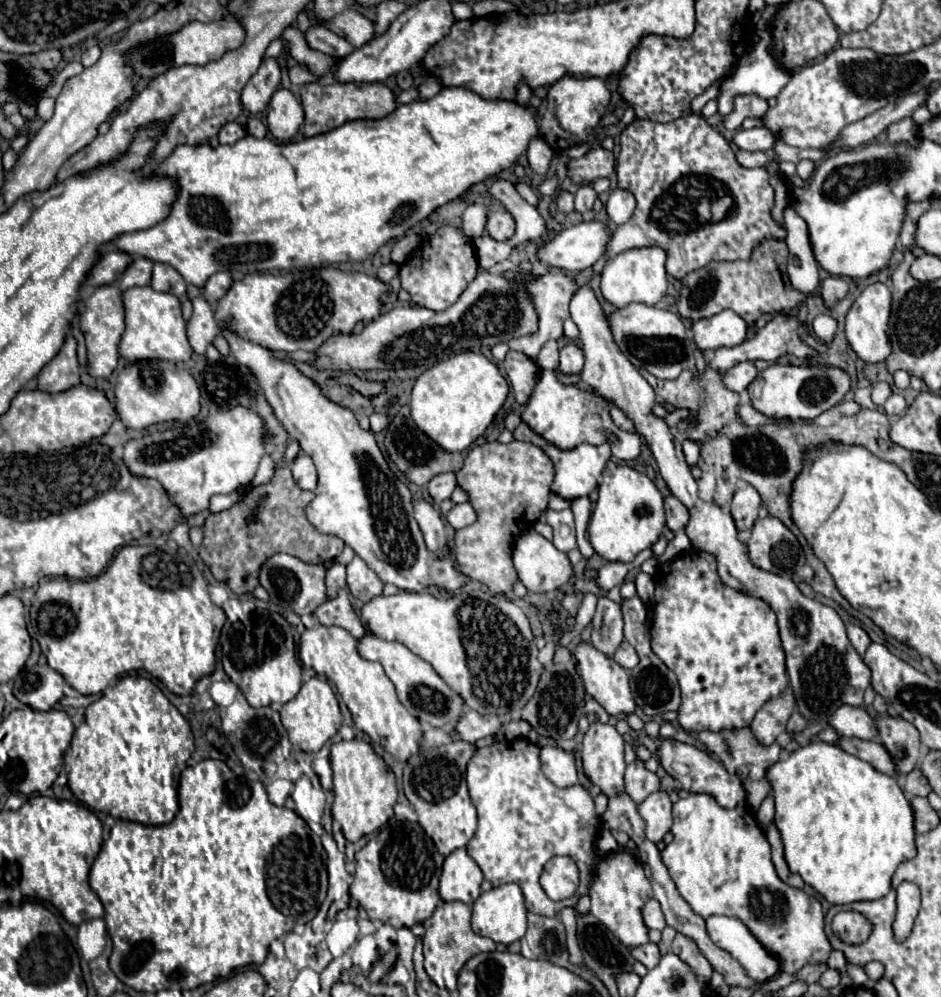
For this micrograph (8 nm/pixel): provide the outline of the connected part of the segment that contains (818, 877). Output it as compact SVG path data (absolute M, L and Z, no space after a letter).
M810 741L792 751L788 759L780 759L772 765L772 769L768 769L768 781L774 789L774 823L782 835L786 863L792 873L798 873L804 883L814 887L828 903L846 905L884 897L890 891L896 867L916 857L914 813L896 777L876 771L872 765L846 753L838 745Z

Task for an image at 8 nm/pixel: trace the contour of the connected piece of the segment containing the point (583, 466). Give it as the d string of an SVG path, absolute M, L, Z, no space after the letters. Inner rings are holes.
M522 423L516 431L514 431L514 439L518 441L528 441L540 449L544 449L544 453L548 453L548 457L552 459L554 463L554 469L556 469L556 475L554 475L554 483L552 483L552 491L558 493L560 497L564 499L576 499L576 497L582 497L582 495L590 495L594 491L594 487L598 485L598 479L606 467L606 463L610 461L612 453L610 453L610 445L608 443L602 443L602 445L588 445L588 443L582 443L570 451L564 451L564 449L558 449L554 447L552 443L548 443L546 439L542 439L538 433L534 433L526 423Z

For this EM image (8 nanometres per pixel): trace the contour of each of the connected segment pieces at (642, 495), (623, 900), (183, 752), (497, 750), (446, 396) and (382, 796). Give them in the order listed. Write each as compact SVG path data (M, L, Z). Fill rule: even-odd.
M618 465L604 473L600 495L588 525L588 537L596 553L600 553L608 561L632 563L640 551L658 541L662 527L664 497L648 475L628 465Z
M610 853L606 855L596 869L596 881L590 887L592 907L590 913L600 919L626 947L638 947L648 943L648 929L642 921L642 907L652 897L650 883L644 875L644 869L638 859L628 853Z
M126 675L102 693L84 715L82 725L74 731L70 747L64 755L68 787L76 799L94 812L108 813L116 819L136 821L144 825L164 825L178 813L178 779L194 751L194 737L188 721L164 697L164 693L144 677Z
M528 739L496 741L490 747L476 749L472 759L468 761L466 783L468 783L470 799L478 811L478 829L476 829L476 835L468 841L466 849L468 849L468 855L482 869L484 877L494 887L516 883L524 893L528 911L532 913L554 917L562 907L574 907L578 903L578 897L582 893L588 893L588 877L596 865L594 841L596 841L600 823L598 823L598 815L594 811L594 799L590 797L590 793L582 785L572 785L564 789L554 787L542 773L540 749ZM556 855L572 857L572 861L578 865L580 875L582 875L578 891L570 899L562 899L562 901L552 901L540 885L540 875L544 871L544 865Z
M462 351L424 371L410 399L412 419L432 441L446 451L466 451L492 423L508 397L508 381L500 369L478 351Z
M340 741L330 749L330 763L334 771L334 805L332 817L342 825L342 833L348 841L358 841L360 837L378 831L392 815L396 803L396 781L394 773L388 771L382 757L376 755L366 741Z

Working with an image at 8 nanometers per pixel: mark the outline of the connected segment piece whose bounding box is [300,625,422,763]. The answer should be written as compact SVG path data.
M322 627L306 629L300 641L300 661L303 667L312 668L318 675L326 675L330 679L342 701L348 705L354 725L364 731L374 743L378 743L384 751L388 751L396 761L408 761L408 757L420 753L422 745L422 727L416 717L400 705L396 699L396 691L384 667L376 661L366 661L356 651L356 639L344 631L342 627Z

